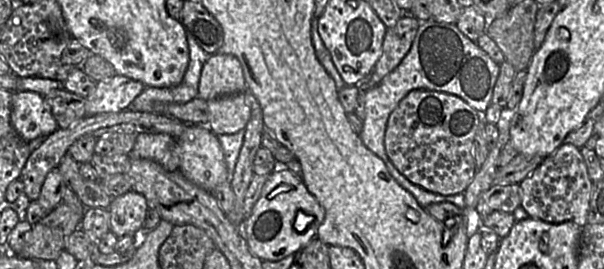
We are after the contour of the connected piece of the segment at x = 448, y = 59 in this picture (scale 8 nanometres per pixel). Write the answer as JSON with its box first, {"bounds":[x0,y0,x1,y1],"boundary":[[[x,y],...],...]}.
{"bounds":[359,18,500,209],"boundary":[[[433,18],[420,22],[412,46],[401,63],[378,84],[363,87],[365,90],[365,119],[359,134],[363,144],[386,165],[395,181],[409,192],[422,207],[432,203],[449,202],[459,209],[465,208],[464,192],[443,196],[422,189],[411,183],[393,165],[385,150],[385,132],[388,118],[399,102],[414,89],[449,93],[463,99],[478,112],[485,112],[491,104],[492,93],[500,64],[495,63],[476,42],[467,38],[453,23],[438,22]]]}

